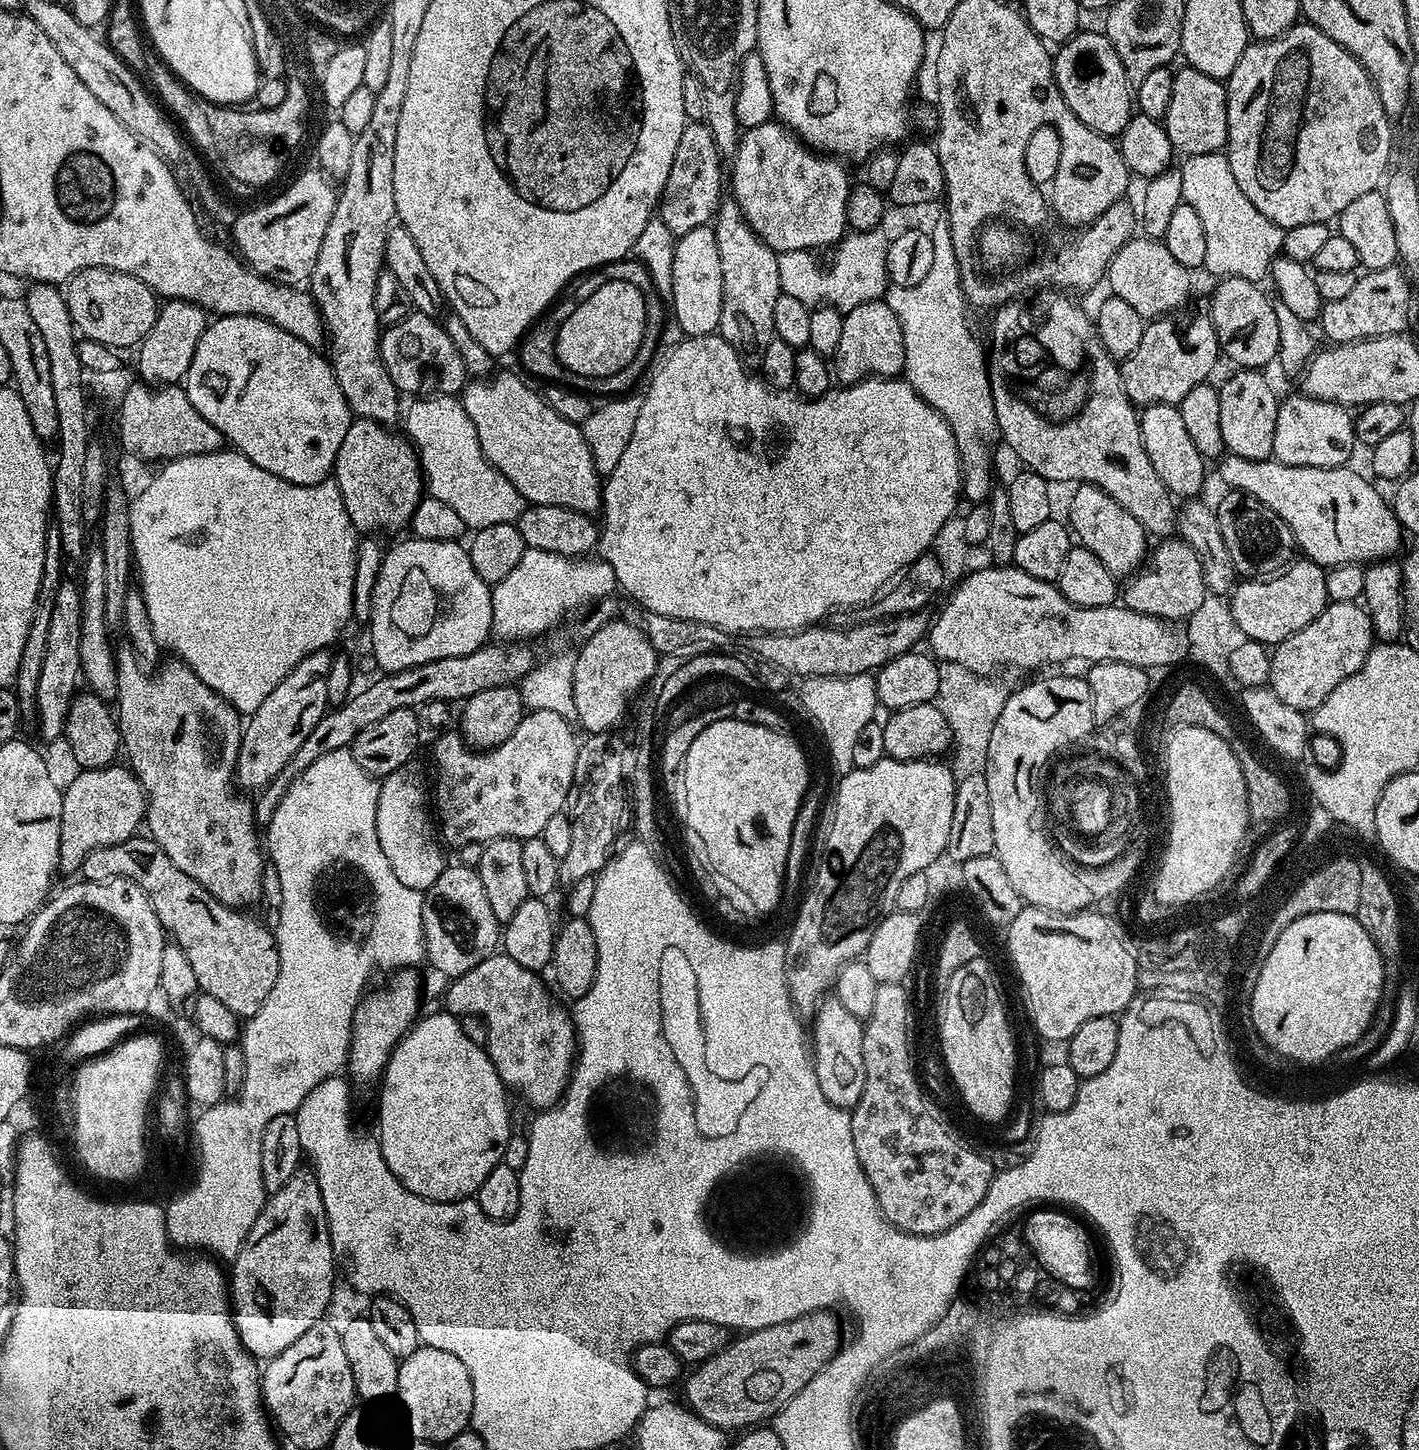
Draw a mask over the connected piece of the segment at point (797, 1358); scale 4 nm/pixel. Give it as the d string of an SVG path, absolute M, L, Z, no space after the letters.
M828 1310L807 1312L793 1320L768 1322L755 1330L743 1333L741 1340L733 1339L718 1354L711 1356L709 1360L703 1360L695 1365L692 1372L683 1381L684 1396L687 1407L697 1412L702 1419L710 1422L715 1428L731 1430L748 1430L753 1426L760 1426L764 1419L775 1417L784 1405L801 1392L822 1369L831 1362L832 1357L840 1351L840 1324L835 1320L833 1313Z

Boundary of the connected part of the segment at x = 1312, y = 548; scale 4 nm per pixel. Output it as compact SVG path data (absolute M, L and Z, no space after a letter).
M1228 454L1219 461L1218 467L1225 489L1245 492L1270 506L1290 526L1297 549L1325 569L1339 564L1367 566L1397 555L1402 529L1392 513L1391 503L1380 497L1367 475L1359 476L1352 466L1303 468L1283 464L1275 458L1251 460Z

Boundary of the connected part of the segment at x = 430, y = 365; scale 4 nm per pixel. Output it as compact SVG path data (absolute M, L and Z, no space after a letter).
M409 311L406 318L381 331L380 357L386 366L386 374L390 374L397 392L401 394L427 393L431 380L436 383L435 391L440 394L456 394L465 387L466 373L462 366L462 358L454 342L450 342L450 334L446 334L439 319L421 312Z

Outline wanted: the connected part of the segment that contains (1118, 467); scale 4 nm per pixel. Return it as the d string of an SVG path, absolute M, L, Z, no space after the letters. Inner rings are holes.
M1044 290L1033 295L1026 302L1011 302L997 307L992 316L992 352L987 353L988 377L992 387L992 397L994 398L994 414L996 415L996 426L999 439L1008 443L1008 448L1021 460L1023 467L1030 472L1037 472L1043 480L1055 482L1055 480L1076 480L1080 484L1093 484L1096 488L1102 489L1118 506L1130 510L1134 518L1144 527L1144 531L1152 538L1168 538L1176 532L1176 513L1178 511L1177 501L1174 499L1168 487L1158 478L1154 471L1154 466L1150 466L1150 458L1146 458L1144 443L1140 437L1140 418L1137 405L1126 394L1124 383L1120 377L1120 364L1113 360L1112 355L1106 350L1102 338L1098 334L1093 317L1088 316L1071 300L1071 295L1060 290Z

